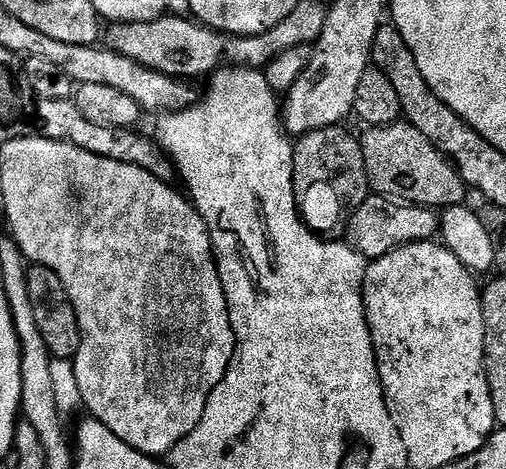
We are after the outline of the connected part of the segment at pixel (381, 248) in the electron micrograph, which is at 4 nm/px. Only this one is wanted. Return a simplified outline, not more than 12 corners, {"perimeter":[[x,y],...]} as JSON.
{"perimeter":[[371,194],[346,243],[368,261],[434,241],[440,213]]}

